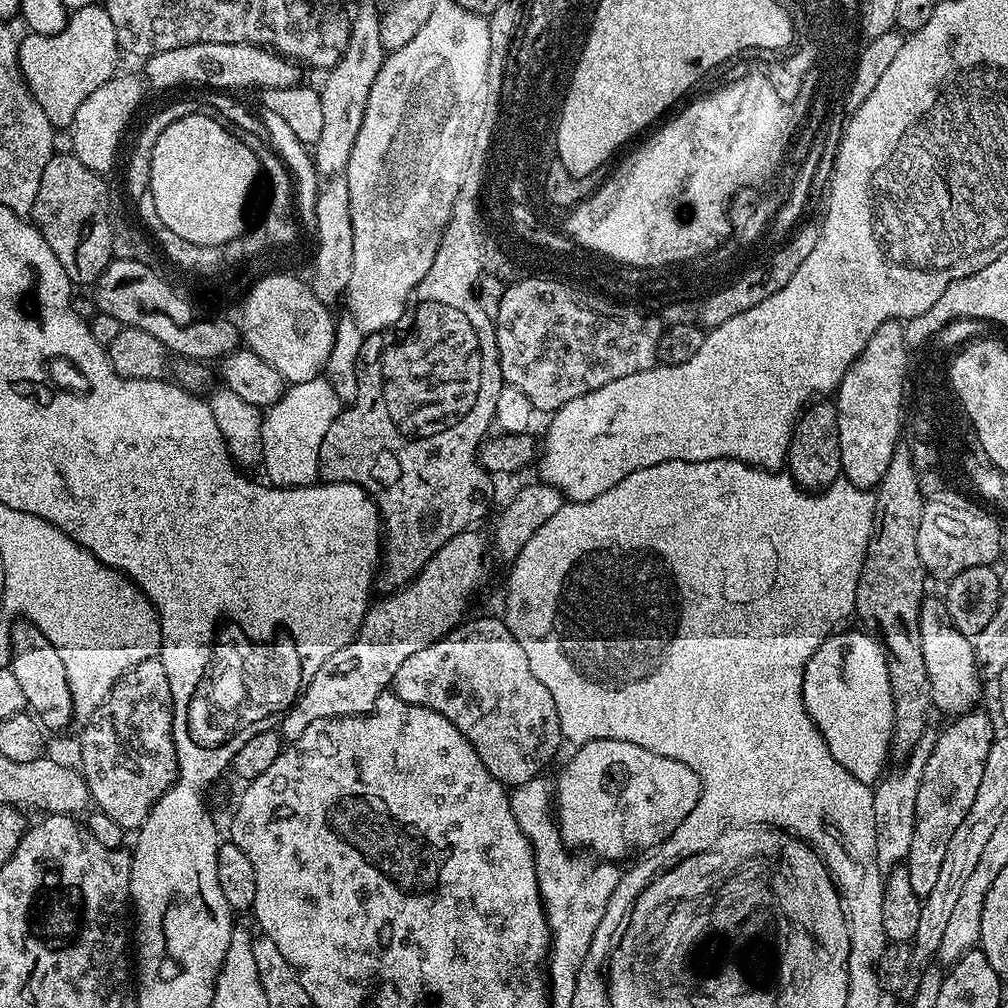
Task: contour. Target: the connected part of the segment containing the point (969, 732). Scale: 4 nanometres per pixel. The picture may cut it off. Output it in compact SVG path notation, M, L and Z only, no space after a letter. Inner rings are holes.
M973 710L957 715L953 724L948 724L937 735L934 750L926 758L926 770L922 770L922 782L918 786L914 842L910 842L910 854L906 867L910 874L910 886L921 898L934 890L938 874L946 858L946 846L954 838L954 830L966 818L966 810L974 806L978 786L982 783L982 770L986 770L986 758L994 739L992 720L984 712Z

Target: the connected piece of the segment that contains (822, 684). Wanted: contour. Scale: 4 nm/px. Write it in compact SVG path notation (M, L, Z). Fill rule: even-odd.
M843 631L827 636L822 646L814 650L810 662L806 662L802 698L814 726L818 726L826 746L830 746L830 754L834 754L858 782L872 786L885 775L884 763L890 760L892 746L894 698L890 690L888 656L871 632Z

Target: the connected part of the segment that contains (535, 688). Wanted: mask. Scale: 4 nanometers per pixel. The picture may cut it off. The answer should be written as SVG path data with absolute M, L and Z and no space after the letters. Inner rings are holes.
M484 616L481 620L465 619L441 640L418 650L418 654L410 654L410 658L398 666L398 674L394 674L390 688L404 702L438 710L438 714L450 718L450 722L454 722L454 726L458 726L458 730L462 730L464 737L474 746L488 775L505 786L537 779L562 745L558 706L554 706L550 690L538 682L534 670L530 670L526 650L522 650L518 638L510 634L503 619L497 617L496 620L492 616Z

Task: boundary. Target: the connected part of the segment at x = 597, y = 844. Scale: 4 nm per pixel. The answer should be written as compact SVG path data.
M588 740L573 752L576 753L569 758L560 777L554 780L554 811L565 844L573 850L587 850L601 860L624 862L637 853L644 854L656 848L674 834L686 814L694 810L700 797L700 779L690 766L674 758L654 754L634 742Z

